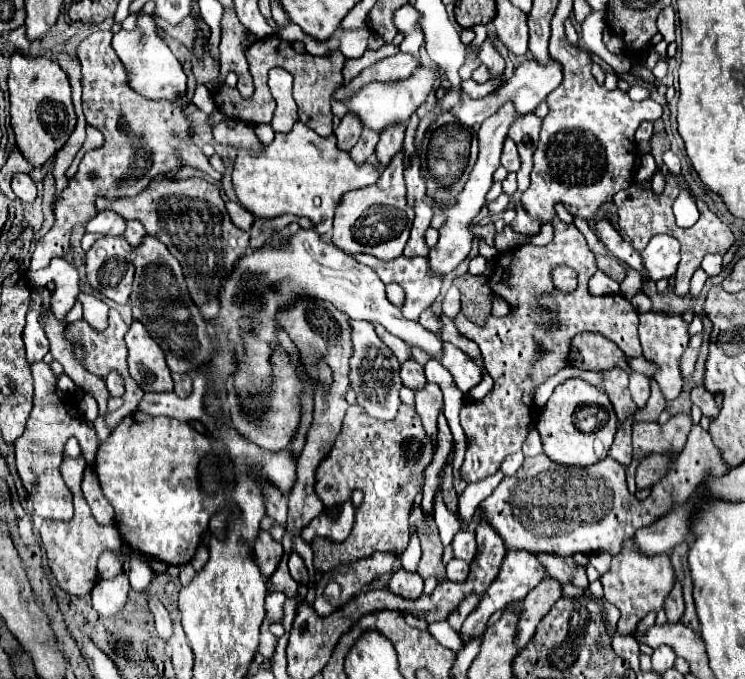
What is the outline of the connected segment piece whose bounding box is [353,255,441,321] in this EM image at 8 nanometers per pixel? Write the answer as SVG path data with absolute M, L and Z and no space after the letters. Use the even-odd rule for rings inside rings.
M353 255L353 257L359 263L369 265L379 275L381 281L391 281L405 289L405 305L401 307L405 319L417 321L419 313L427 309L439 295L441 279L429 277L425 257L401 255L393 261L381 261L373 255Z

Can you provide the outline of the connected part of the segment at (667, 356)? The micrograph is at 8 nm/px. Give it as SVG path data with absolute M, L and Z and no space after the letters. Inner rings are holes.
M651 309L641 315L639 339L643 345L643 357L647 361L655 363L655 367L657 367L653 379L659 383L665 401L673 401L681 393L681 387L683 387L683 379L681 379L681 371L679 371L679 357L683 355L683 351L687 349L687 343L689 343L687 323L681 319L681 315L673 315L667 309Z

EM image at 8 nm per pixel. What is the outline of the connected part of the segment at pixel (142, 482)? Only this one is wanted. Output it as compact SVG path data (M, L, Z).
M135 411L133 415L127 415L127 417L113 429L113 433L109 435L109 439L107 439L105 443L101 443L101 447L99 447L99 451L97 451L97 459L95 459L95 473L99 475L101 489L103 489L105 497L109 499L109 503L111 503L113 509L115 509L115 527L117 527L119 535L123 537L123 541L125 541L131 549L135 549L135 551L139 551L139 553L143 553L143 555L149 555L149 557L153 557L153 559L159 559L159 561L165 563L165 565L185 565L185 563L189 563L189 561L193 559L193 555L195 555L195 551L197 551L197 547L199 547L199 543L201 543L201 535L207 531L207 525L209 525L211 515L217 513L217 511L227 503L227 501L225 501L227 493L207 495L207 493L201 489L199 463L201 463L203 457L207 457L211 451L213 451L213 441L211 441L207 435L201 435L199 431L195 431L189 423L181 423L181 421L171 419L171 417L151 417L151 415L143 413L143 411Z

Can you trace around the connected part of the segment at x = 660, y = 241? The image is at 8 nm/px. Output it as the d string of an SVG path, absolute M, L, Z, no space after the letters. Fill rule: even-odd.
M655 235L641 251L641 257L651 281L671 277L679 265L679 241L671 235Z

